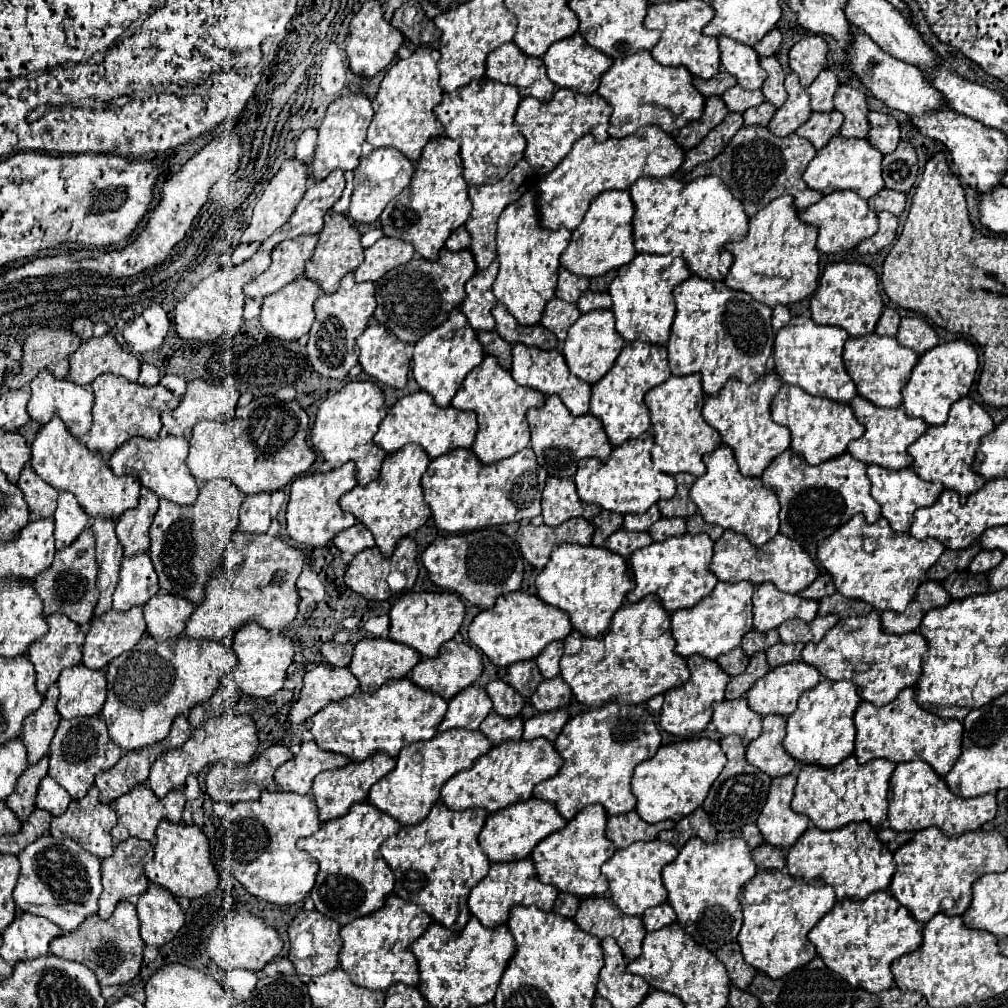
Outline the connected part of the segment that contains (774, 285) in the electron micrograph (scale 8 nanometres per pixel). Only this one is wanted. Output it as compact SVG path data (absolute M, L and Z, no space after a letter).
M790 195L774 199L770 207L750 217L750 229L742 241L726 243L726 249L734 255L734 265L724 279L726 285L754 295L754 299L768 307L802 301L818 287L820 253L816 249L816 233L814 225L798 219L798 211L794 211Z

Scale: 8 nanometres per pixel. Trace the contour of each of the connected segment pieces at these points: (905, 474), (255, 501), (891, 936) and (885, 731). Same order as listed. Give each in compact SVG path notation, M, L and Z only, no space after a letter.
M868 465L868 477L872 483L872 497L882 505L882 517L886 517L890 521L890 527L898 533L910 529L916 509L934 505L936 499L940 497L940 493L944 491L942 483L920 479L912 467L900 469L900 471L890 471L880 465Z
M270 493L246 495L240 507L238 531L244 533L264 533L270 525Z
M876 891L872 895L868 895L866 899L860 901L838 901L816 925L814 929L808 933L808 939L812 941L812 945L816 947L816 953L824 959L826 967L830 967L834 973L842 975L842 979L846 979L852 987L860 987L866 989L870 993L880 993L884 989L890 989L894 983L890 965L894 959L898 959L904 953L912 953L918 949L918 945L922 943L922 931L924 931L924 923L918 923L910 911L906 907L902 907L892 895L890 891Z
M916 687L904 689L894 701L888 705L876 707L874 703L862 701L854 713L854 727L856 727L856 749L854 757L858 763L866 763L870 759L882 757L894 763L902 761L926 761L938 775L946 775L950 767L956 763L960 755L962 743L962 723L958 719L938 719L928 711L922 711L918 703L914 703Z

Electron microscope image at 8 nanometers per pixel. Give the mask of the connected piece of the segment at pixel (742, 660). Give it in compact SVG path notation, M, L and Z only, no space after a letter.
M736 647L734 651L728 651L726 655L720 655L716 661L728 675L740 675L748 667L748 655L742 653L740 647Z

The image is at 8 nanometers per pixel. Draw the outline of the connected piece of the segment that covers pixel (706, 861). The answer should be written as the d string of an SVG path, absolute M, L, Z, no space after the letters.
M698 837L688 839L678 857L662 869L662 881L668 891L668 903L674 907L678 923L700 945L710 951L720 949L724 943L736 941L742 927L742 907L738 893L744 883L756 875L756 865L750 847L742 837L706 843Z

